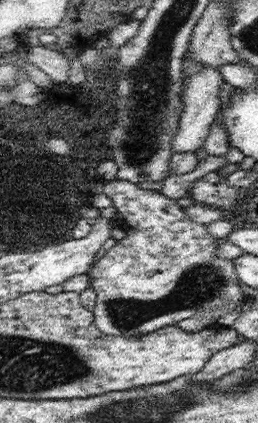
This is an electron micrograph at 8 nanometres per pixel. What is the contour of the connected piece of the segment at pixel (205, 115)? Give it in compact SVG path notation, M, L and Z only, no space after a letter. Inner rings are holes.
M183 61L183 71L187 74L187 84L183 89L183 109L179 130L173 137L173 151L176 153L201 152L203 143L210 133L212 124L216 123L221 101L219 93L226 83L218 68L210 65L198 65L194 61Z

